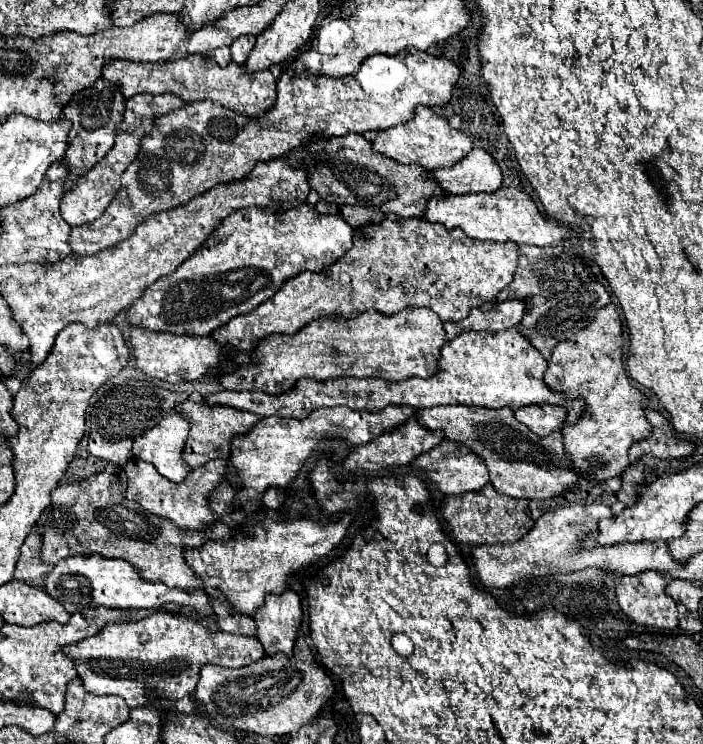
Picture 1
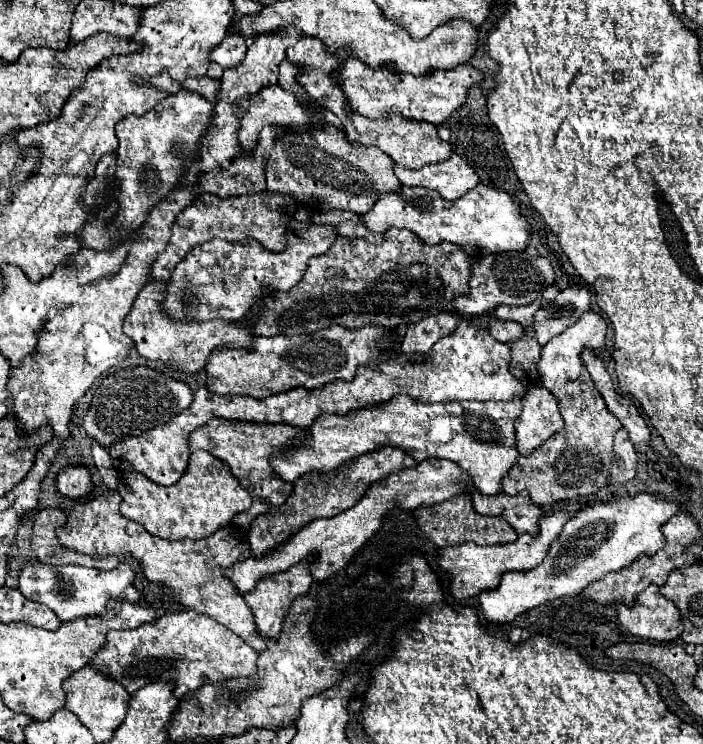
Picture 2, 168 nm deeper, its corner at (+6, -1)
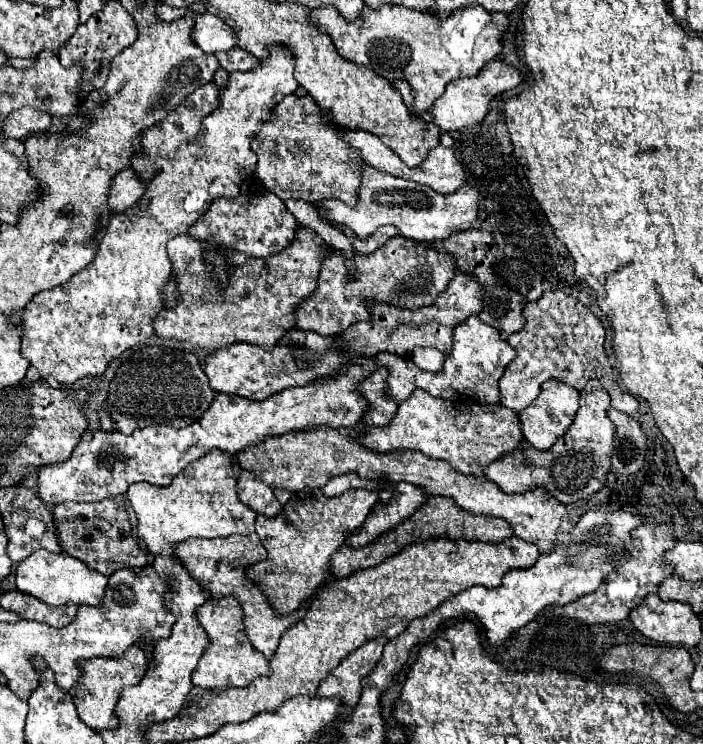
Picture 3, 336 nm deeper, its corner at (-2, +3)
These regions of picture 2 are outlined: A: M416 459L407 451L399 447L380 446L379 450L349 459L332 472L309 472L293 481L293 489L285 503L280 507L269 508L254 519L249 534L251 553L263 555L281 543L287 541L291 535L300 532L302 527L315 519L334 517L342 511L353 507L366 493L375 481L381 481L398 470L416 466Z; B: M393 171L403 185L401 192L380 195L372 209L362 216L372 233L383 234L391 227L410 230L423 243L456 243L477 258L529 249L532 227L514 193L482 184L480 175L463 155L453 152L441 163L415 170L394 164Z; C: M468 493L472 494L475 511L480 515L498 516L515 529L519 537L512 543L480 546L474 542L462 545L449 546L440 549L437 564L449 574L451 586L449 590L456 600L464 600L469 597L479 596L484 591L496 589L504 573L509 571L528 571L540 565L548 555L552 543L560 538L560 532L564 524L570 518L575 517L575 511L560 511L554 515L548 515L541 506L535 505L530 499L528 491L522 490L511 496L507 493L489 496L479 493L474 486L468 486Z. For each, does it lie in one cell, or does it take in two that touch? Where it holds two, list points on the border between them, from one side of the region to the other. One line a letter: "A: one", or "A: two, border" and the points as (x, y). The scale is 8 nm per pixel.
A: one
B: two, border (481, 184), (453, 200), (448, 200), (435, 190), (423, 186), (403, 186)
C: two, border (544, 511), (538, 518), (538, 527), (534, 534), (532, 535), (527, 532), (519, 534)

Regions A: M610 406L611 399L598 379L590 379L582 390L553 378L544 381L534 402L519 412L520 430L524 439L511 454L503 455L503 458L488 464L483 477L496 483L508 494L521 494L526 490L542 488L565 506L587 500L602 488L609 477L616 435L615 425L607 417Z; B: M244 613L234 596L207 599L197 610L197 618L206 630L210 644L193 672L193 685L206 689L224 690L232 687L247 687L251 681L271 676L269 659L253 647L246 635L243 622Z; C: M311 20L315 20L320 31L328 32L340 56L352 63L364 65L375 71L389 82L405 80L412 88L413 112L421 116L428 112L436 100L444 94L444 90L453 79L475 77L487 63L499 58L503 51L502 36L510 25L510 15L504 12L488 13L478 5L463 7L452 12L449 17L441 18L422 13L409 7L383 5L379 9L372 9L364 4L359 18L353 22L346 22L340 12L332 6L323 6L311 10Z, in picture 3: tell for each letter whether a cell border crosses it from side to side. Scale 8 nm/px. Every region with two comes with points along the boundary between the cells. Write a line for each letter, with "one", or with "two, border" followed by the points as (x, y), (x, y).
A: two, border (579, 390), (578, 408), (573, 420), (552, 446), (546, 450), (539, 450), (524, 439)
B: one
C: one

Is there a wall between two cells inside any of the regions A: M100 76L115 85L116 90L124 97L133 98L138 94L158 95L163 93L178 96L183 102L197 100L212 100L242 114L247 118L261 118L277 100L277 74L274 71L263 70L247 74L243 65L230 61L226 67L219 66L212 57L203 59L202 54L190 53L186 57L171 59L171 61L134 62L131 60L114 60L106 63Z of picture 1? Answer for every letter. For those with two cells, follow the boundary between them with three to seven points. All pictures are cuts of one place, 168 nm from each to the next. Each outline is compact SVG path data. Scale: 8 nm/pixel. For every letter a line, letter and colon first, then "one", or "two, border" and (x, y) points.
A: one

